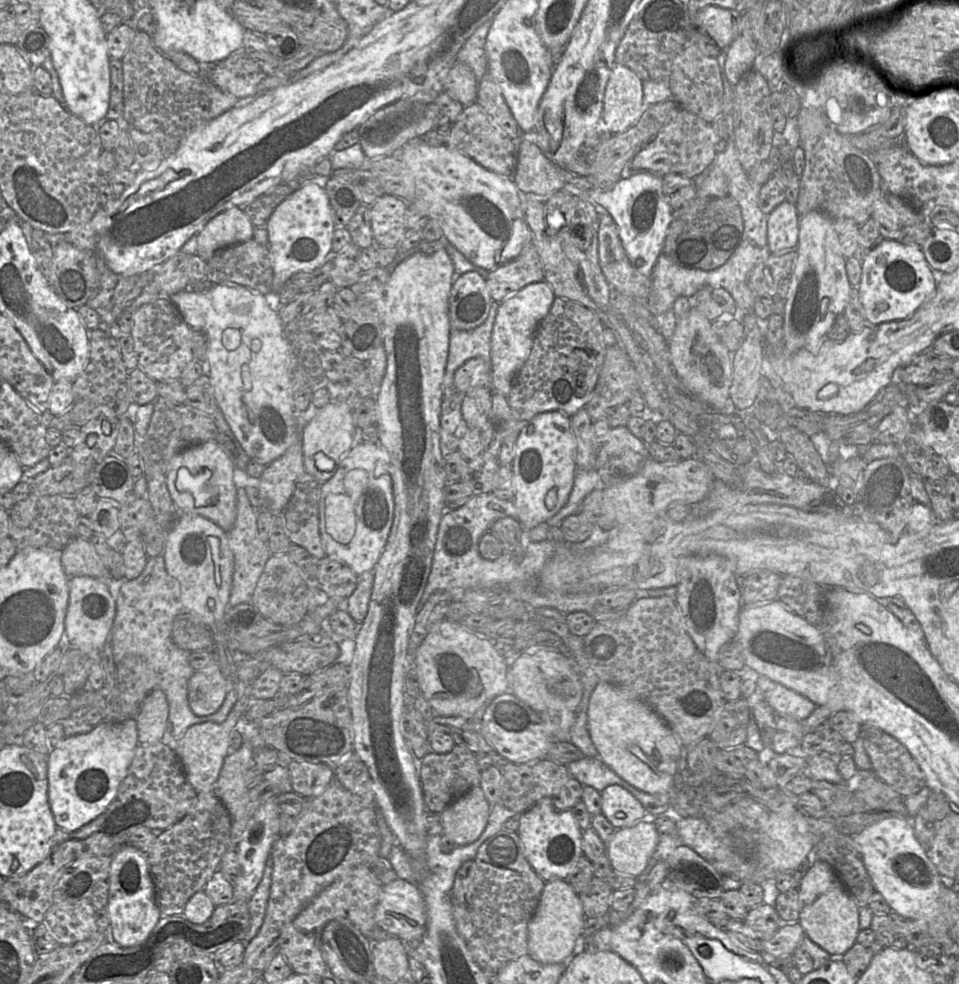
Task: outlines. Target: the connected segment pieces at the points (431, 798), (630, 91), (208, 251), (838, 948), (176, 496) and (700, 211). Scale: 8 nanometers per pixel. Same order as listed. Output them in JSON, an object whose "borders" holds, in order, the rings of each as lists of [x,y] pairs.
{"borders":[[[[455,745],[449,753],[437,754],[431,751],[422,759],[419,780],[425,811],[442,813],[459,797],[479,786],[482,771],[477,764],[476,754],[466,747]]],[[[616,65],[605,89],[603,110],[595,132],[613,135],[633,127],[646,109],[643,81],[632,70]]],[[[240,207],[226,209],[210,219],[197,236],[197,252],[208,261],[217,251],[252,239],[254,226]]],[[[816,861],[806,870],[798,892],[799,924],[805,936],[825,950],[831,960],[842,960],[842,956],[857,942],[860,931],[859,907],[855,900],[845,889],[834,869],[822,861]]],[[[216,441],[189,447],[176,454],[167,472],[167,486],[173,502],[182,514],[205,517],[225,532],[231,530],[237,517],[237,487],[233,480],[234,466]]],[[[699,196],[672,211],[662,252],[676,265],[700,270],[722,266],[739,246],[744,225],[741,209],[734,198]]]]}

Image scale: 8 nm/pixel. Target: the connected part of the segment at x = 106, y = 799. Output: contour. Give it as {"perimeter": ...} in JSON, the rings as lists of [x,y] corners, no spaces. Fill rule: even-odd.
{"perimeter":[[[128,718],[118,723],[101,722],[86,734],[65,737],[49,752],[46,757],[48,802],[57,828],[76,831],[107,809],[118,793],[138,745],[135,719]]]}

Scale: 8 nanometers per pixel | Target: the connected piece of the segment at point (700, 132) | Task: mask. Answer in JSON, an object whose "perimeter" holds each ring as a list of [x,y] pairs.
{"perimeter":[[[680,107],[678,113],[660,129],[657,135],[635,153],[629,168],[631,172],[648,172],[656,175],[674,173],[695,178],[705,173],[712,165],[717,154],[715,145],[716,133],[710,123]]]}

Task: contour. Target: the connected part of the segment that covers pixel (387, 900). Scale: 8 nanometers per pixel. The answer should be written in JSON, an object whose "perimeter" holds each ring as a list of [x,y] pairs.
{"perimeter":[[[396,879],[383,886],[376,907],[377,926],[399,939],[421,939],[426,932],[426,907],[416,883]]]}

